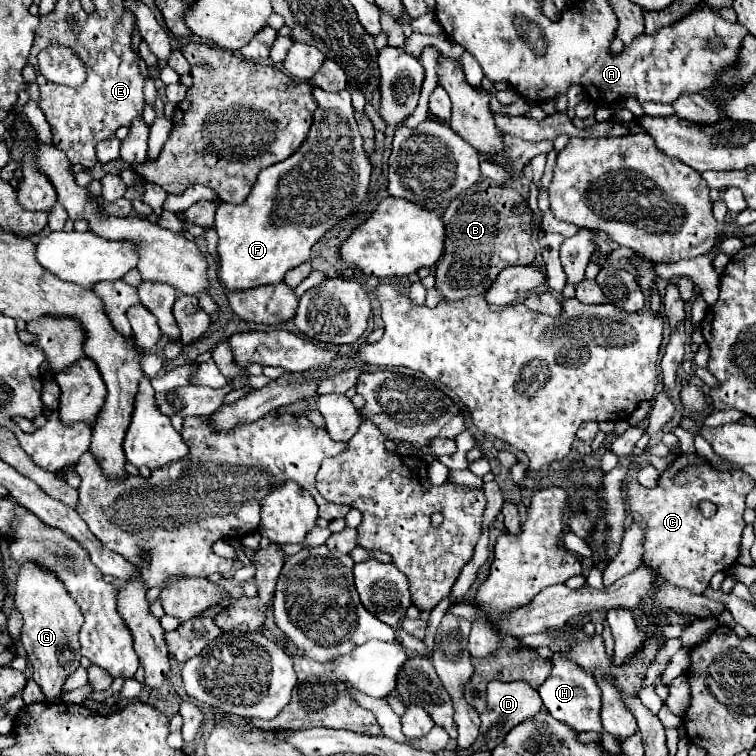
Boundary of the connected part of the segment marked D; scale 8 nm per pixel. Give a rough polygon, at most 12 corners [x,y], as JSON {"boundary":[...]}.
{"boundary":[[526,681],[488,683],[480,737],[460,755],[492,751],[542,711]]}

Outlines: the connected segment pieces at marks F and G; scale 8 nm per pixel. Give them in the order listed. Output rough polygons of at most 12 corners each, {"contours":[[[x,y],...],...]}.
{"contours":[[[350,91],[214,229],[228,289],[280,283],[368,201]],[[36,565],[16,609],[32,677],[50,703],[80,667],[82,611]]]}

